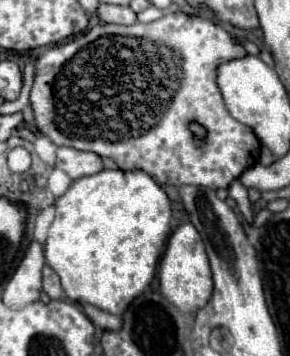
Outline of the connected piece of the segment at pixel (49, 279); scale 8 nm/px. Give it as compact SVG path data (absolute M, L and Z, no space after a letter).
M44 266L44 292L52 298L52 300L58 300L62 298L62 286L60 286L60 278L58 274L50 268L50 266Z

